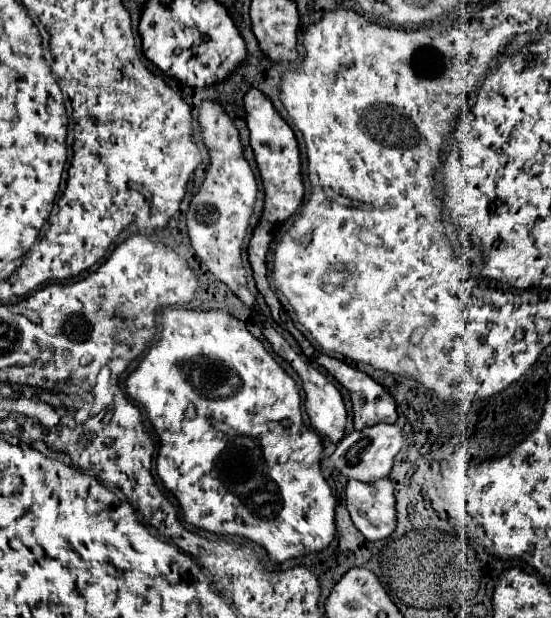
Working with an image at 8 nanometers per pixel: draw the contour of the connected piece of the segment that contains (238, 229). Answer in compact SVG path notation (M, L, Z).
M217 100L201 102L197 122L201 128L201 142L209 152L209 166L205 170L201 190L193 196L187 210L189 242L195 250L195 256L207 266L207 270L217 280L227 284L246 306L254 308L256 299L247 290L245 268L241 262L241 242L249 232L249 220L257 196L257 182L247 160L243 158L239 132Z

